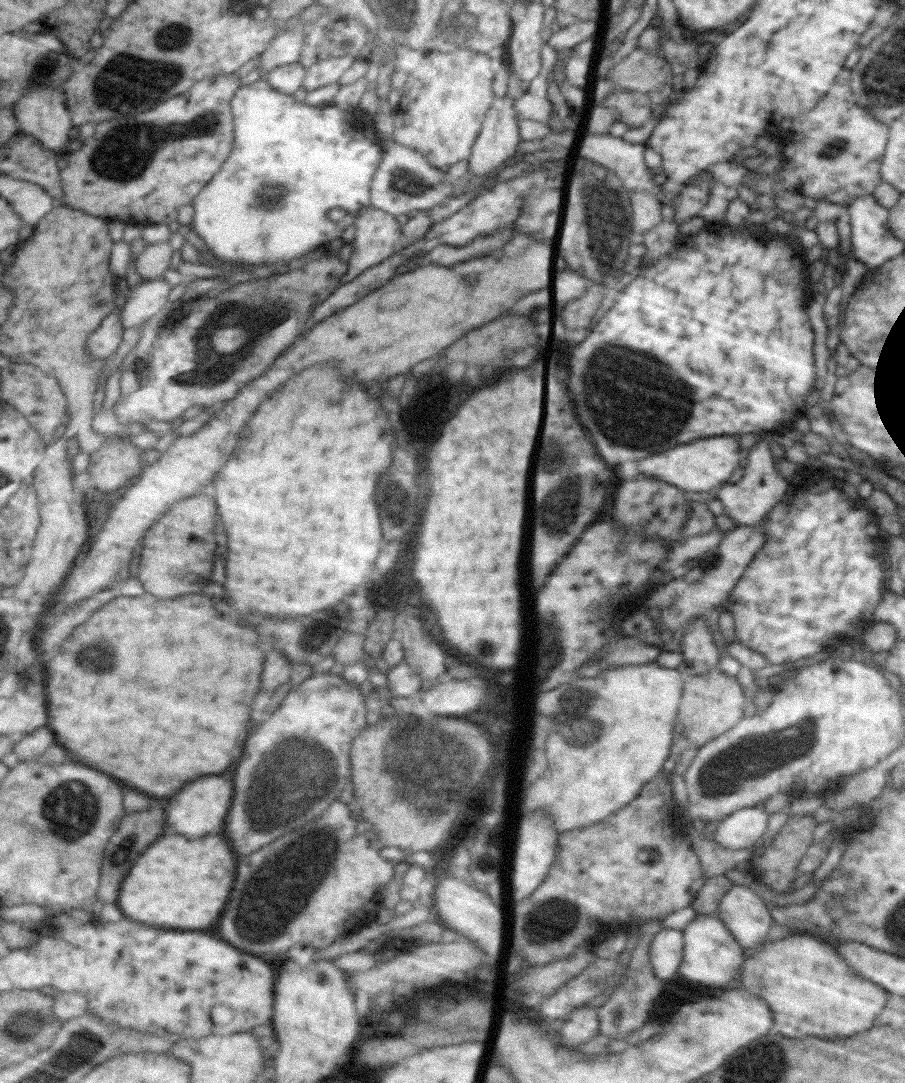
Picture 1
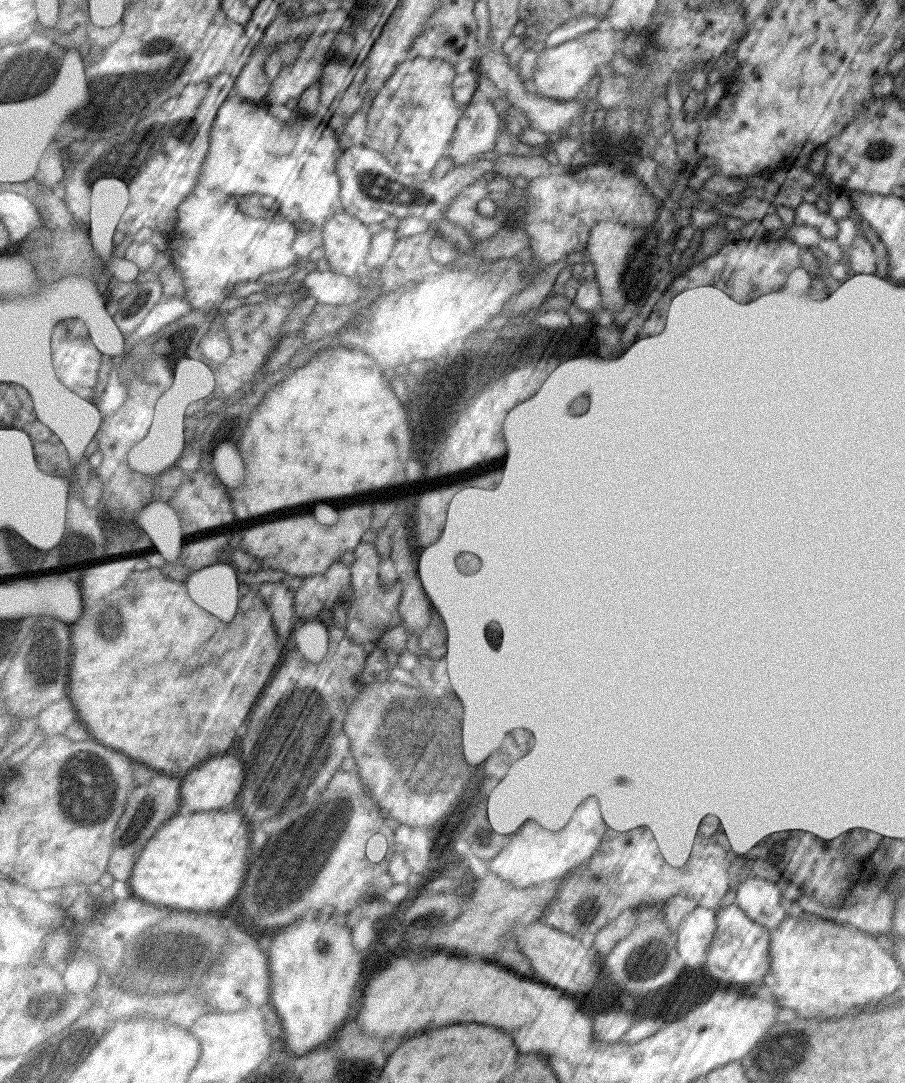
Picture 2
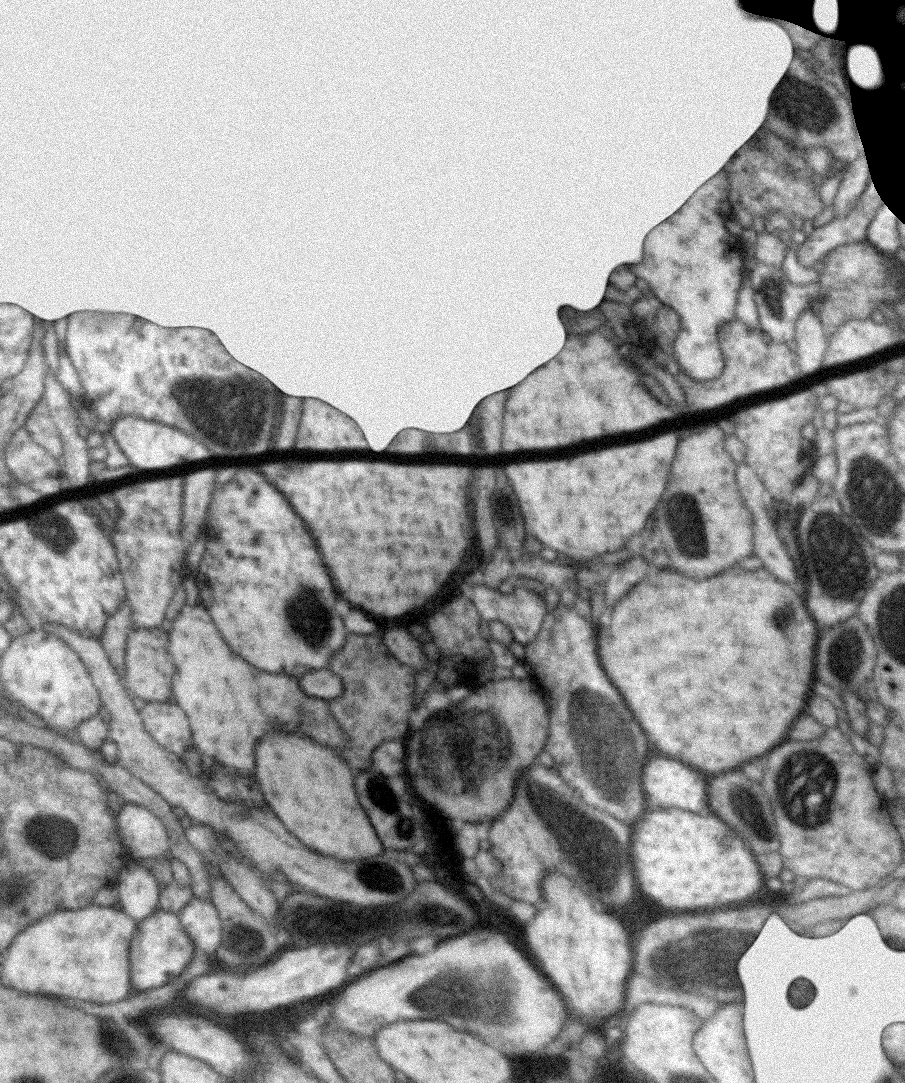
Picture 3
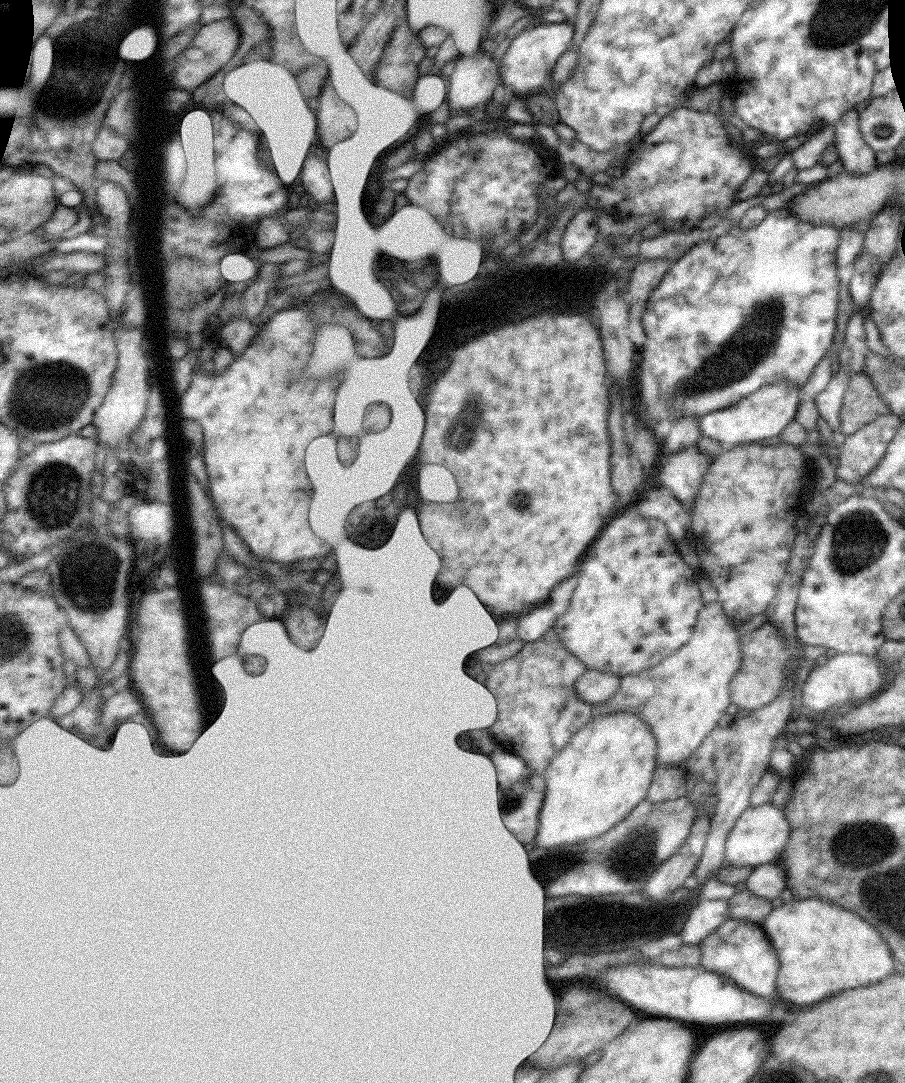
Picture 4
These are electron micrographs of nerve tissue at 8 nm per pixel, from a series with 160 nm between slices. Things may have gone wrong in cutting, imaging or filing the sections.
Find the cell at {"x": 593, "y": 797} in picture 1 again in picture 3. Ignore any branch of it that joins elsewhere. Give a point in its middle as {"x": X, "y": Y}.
{"x": 230, "y": 704}

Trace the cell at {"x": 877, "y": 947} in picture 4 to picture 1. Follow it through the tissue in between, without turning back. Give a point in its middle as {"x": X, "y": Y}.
{"x": 812, "y": 995}

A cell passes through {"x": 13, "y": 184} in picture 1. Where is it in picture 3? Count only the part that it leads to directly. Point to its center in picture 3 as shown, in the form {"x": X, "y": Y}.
{"x": 884, "y": 232}

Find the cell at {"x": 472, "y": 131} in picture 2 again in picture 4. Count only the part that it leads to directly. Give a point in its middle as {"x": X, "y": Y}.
{"x": 475, "y": 80}

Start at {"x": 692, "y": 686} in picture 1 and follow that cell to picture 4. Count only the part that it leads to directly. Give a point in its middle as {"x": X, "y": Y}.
{"x": 762, "y": 652}

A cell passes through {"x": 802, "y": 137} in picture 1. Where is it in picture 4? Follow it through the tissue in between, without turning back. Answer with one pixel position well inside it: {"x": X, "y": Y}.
{"x": 886, "y": 120}

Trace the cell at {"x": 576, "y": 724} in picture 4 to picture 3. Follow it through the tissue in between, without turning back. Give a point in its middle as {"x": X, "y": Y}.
{"x": 379, "y": 690}

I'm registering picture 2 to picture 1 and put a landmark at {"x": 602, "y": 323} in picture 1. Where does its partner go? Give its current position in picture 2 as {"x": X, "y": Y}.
{"x": 629, "y": 337}

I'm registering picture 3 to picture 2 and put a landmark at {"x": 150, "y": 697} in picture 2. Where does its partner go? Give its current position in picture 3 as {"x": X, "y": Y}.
{"x": 748, "y": 700}

